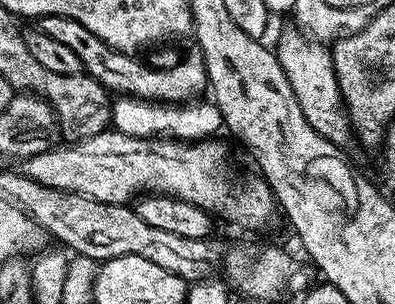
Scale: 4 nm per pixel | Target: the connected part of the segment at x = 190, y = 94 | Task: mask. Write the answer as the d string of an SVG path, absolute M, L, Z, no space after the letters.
M46 16L39 19L38 29L46 32L46 36L51 36L53 40L59 40L61 44L66 44L76 55L78 60L82 60L84 73L89 74L94 80L98 80L104 85L105 90L115 92L120 96L129 98L142 98L145 102L166 102L169 104L187 104L199 99L200 94L209 89L208 73L204 67L204 59L199 53L192 52L189 58L184 58L181 62L176 62L173 66L164 66L159 70L156 66L147 66L144 62L139 62L139 57L124 54L121 50L110 48L90 28L85 28L83 24L78 24L78 20L70 20L62 16Z

